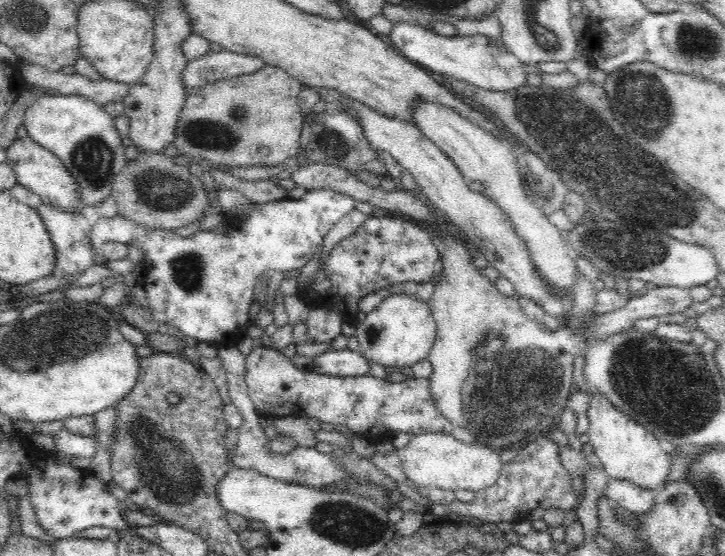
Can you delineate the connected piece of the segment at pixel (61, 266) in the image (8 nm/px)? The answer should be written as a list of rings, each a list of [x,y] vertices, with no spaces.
[[[42,204],[37,212],[40,218],[42,218],[48,235],[50,235],[50,241],[52,241],[52,245],[54,245],[54,255],[56,255],[55,268],[49,276],[59,280],[64,277],[76,278],[95,265],[106,267],[107,262],[102,264],[95,263],[94,256],[98,254],[98,251],[93,247],[92,241],[90,240],[90,230],[92,226],[83,214],[63,212],[58,208],[51,208],[46,204]]]

